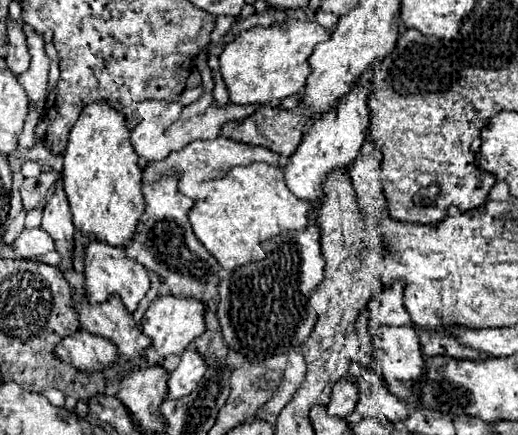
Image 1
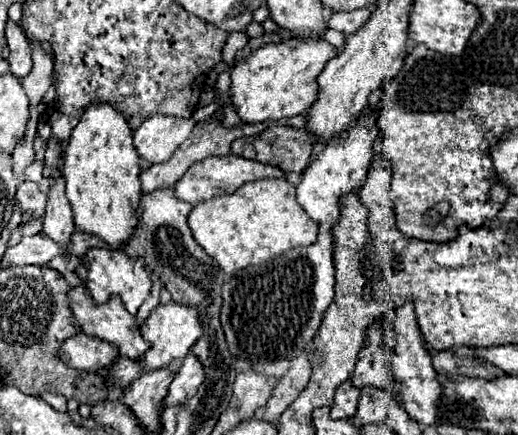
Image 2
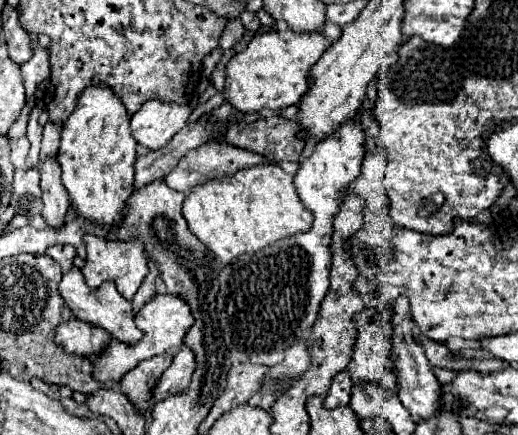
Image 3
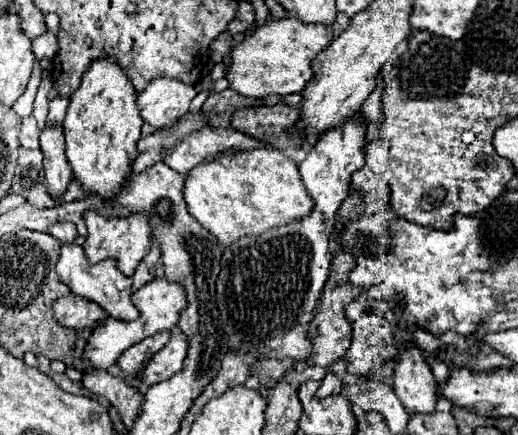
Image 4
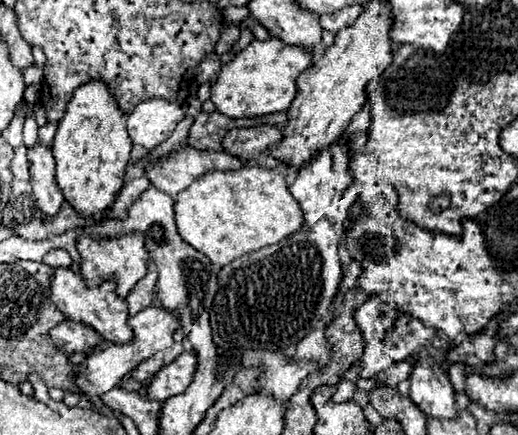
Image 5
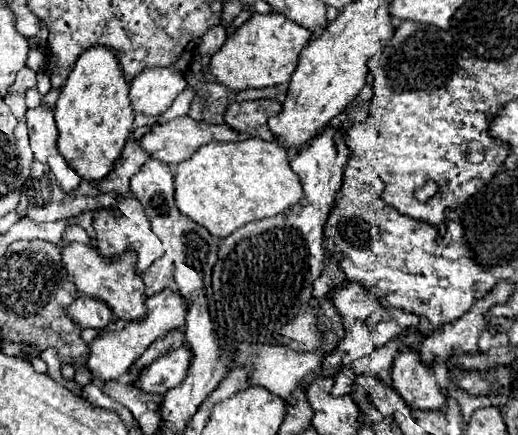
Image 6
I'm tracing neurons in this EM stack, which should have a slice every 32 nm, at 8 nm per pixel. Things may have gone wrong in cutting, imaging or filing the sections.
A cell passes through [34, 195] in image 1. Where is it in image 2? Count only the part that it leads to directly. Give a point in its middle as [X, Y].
[32, 197]

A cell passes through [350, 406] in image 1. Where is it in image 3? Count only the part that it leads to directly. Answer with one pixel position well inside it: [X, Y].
[339, 394]

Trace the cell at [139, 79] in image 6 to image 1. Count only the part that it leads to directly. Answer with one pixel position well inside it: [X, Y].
[153, 138]

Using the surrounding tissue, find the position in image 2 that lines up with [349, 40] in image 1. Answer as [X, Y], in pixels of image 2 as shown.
[359, 57]

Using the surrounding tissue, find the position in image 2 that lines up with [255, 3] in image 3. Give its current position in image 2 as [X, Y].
[259, 14]

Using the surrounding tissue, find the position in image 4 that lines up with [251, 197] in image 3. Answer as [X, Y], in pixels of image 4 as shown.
[253, 182]

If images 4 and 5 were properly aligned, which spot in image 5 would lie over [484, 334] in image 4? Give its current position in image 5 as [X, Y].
[496, 333]

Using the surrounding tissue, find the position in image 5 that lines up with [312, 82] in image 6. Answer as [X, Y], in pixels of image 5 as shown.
[310, 109]

